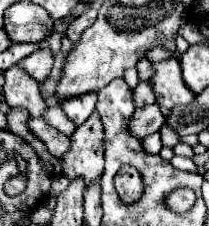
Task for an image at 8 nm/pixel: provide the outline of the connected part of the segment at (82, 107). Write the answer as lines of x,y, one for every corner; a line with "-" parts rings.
87,92
83,96
73,96
73,98
63,100
61,108
65,110
65,114
69,116
69,120
75,126
81,126
91,116
91,112
95,110
95,102
97,102
97,94

